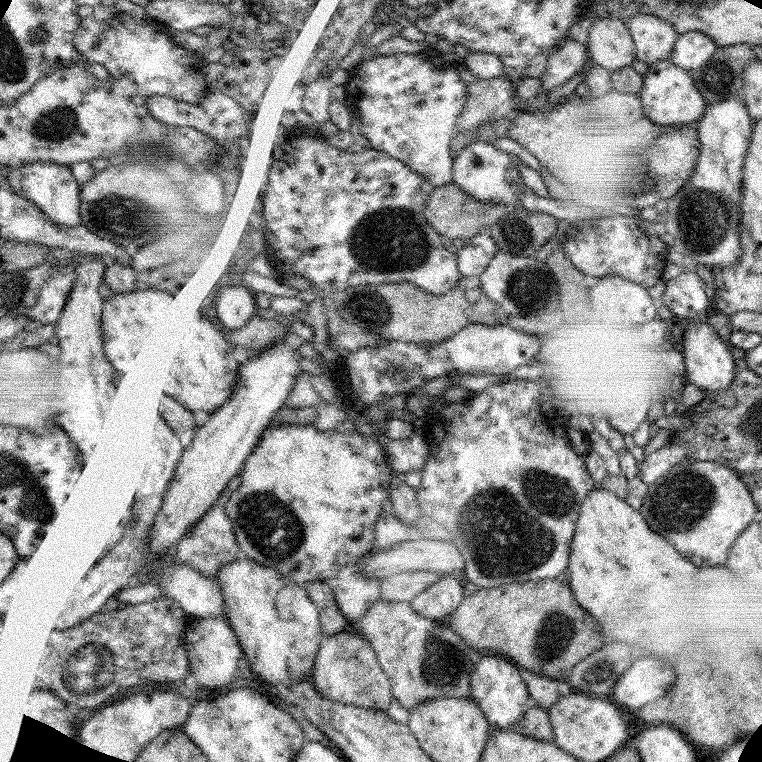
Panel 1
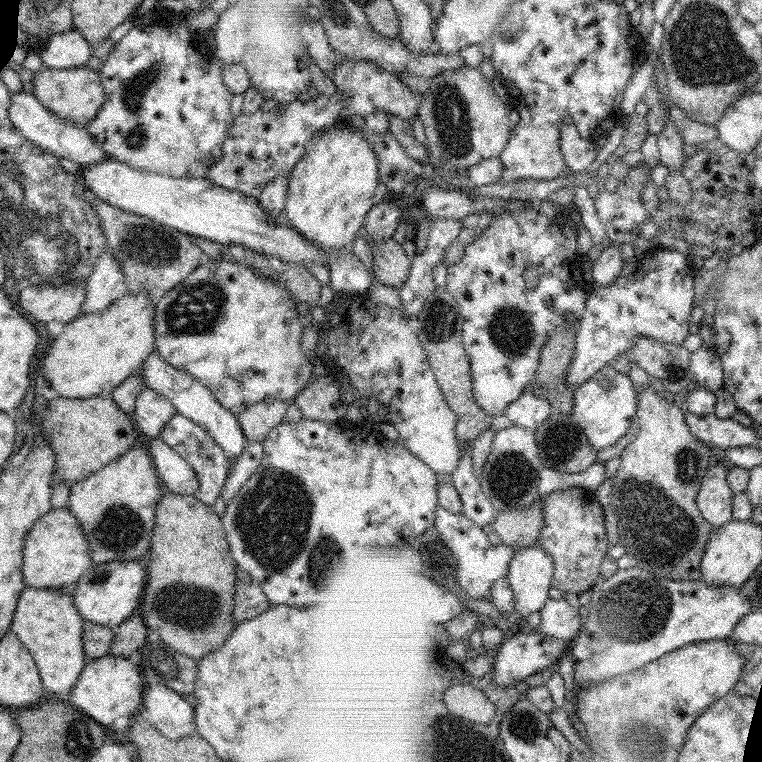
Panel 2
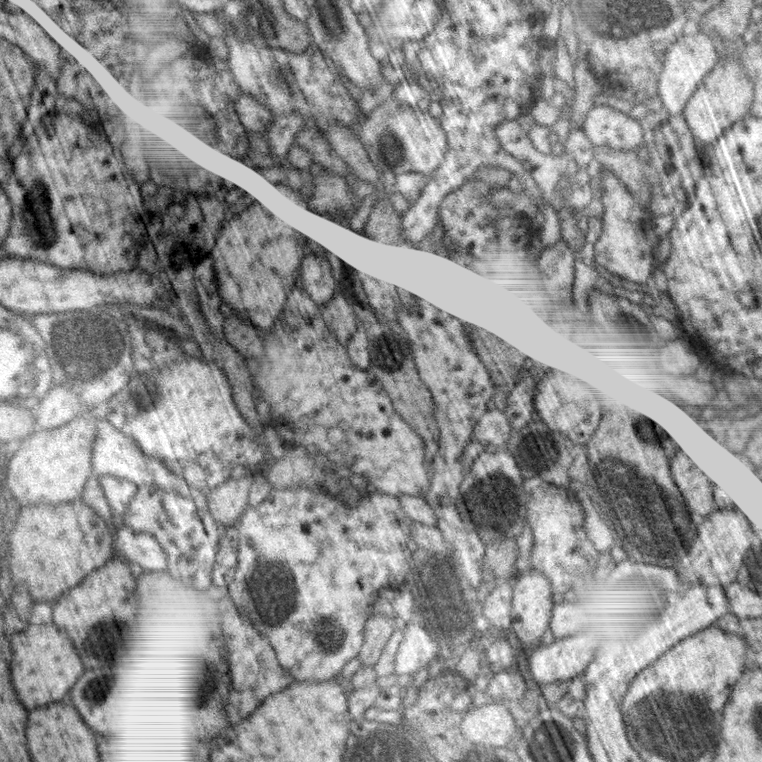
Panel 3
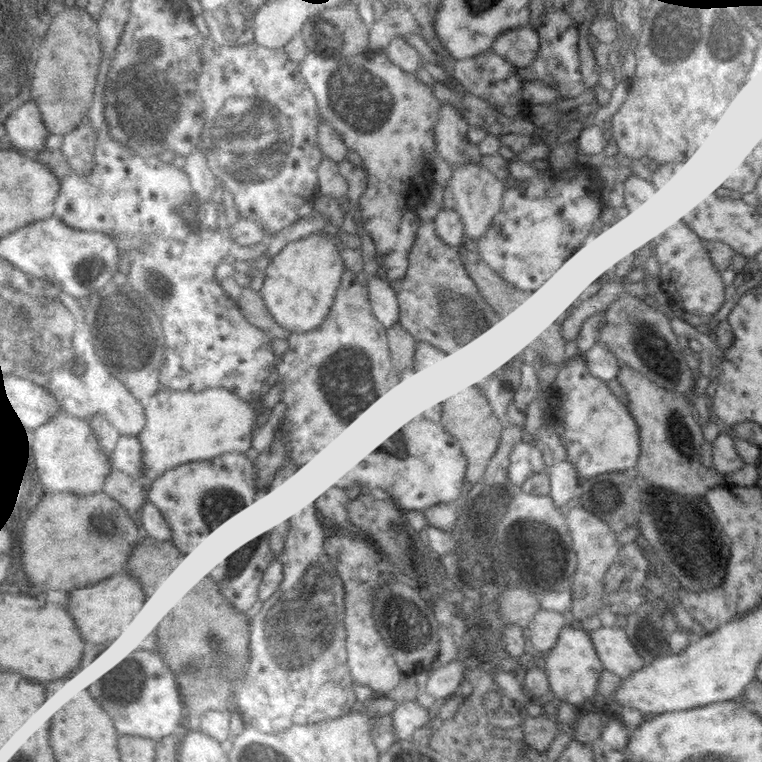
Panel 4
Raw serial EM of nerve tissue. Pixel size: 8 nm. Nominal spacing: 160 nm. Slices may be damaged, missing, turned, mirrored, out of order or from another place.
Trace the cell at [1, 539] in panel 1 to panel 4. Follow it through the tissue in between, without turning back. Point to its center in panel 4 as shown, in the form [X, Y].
[7, 190]

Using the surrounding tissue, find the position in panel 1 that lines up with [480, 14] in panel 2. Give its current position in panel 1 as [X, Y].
[44, 159]

